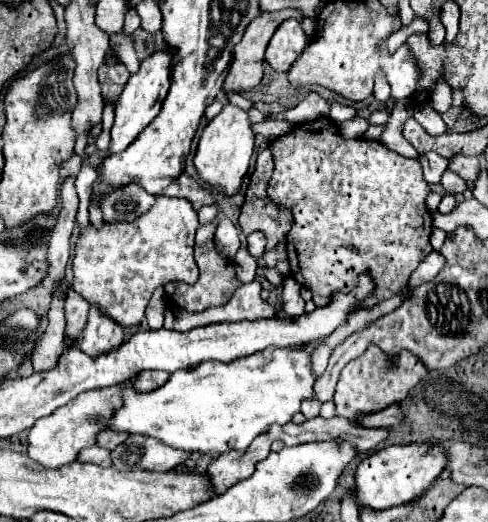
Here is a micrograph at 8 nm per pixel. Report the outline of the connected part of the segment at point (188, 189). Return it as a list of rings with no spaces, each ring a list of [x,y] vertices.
[[[188,174],[178,176],[178,178],[164,190],[164,194],[166,194],[166,196],[180,196],[180,198],[190,200],[194,210],[200,210],[204,204],[214,204],[212,194],[210,194],[200,182],[196,182],[194,178],[190,178]]]

